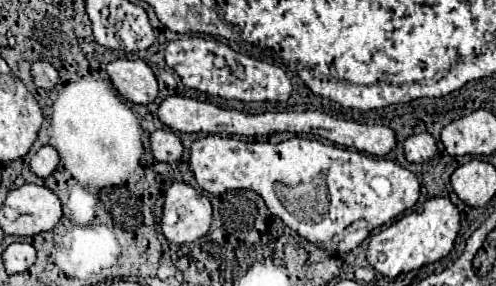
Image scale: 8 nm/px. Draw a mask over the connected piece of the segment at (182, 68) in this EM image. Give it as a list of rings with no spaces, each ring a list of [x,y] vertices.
[[[182,37],[169,42],[166,47],[166,65],[180,75],[186,87],[224,99],[286,101],[292,93],[292,83],[280,67],[242,55],[228,45],[208,37]]]

